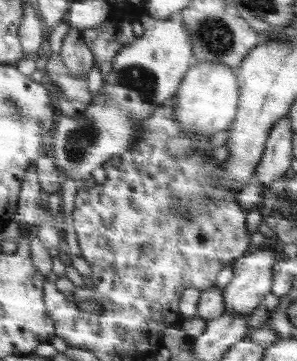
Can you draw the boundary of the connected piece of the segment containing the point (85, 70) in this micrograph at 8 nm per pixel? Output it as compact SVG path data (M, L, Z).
M71 27L62 41L62 63L70 77L88 75L94 67L92 51L84 45L82 31Z

